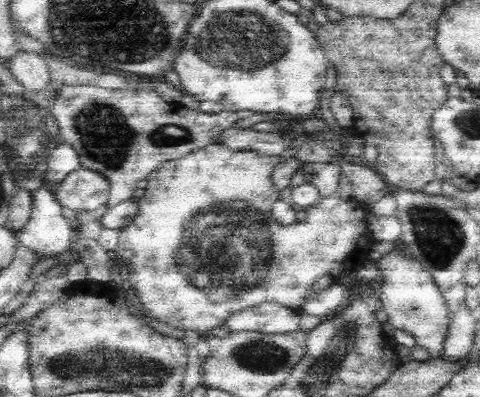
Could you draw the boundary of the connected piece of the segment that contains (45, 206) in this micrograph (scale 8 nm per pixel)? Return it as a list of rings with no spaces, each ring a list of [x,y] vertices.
[[[45,183],[39,190],[32,192],[33,205],[27,224],[17,232],[18,244],[27,247],[42,258],[58,258],[66,250],[73,249],[76,231],[71,228],[71,223],[61,213],[61,205],[55,199],[52,187]]]

